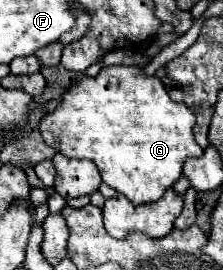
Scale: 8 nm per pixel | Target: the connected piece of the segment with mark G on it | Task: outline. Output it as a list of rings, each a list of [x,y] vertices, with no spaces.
[[[109,66],[95,78],[81,78],[57,106],[55,112],[41,120],[43,140],[67,158],[87,158],[97,164],[103,182],[125,194],[135,206],[159,200],[181,176],[187,158],[199,158],[203,148],[193,138],[195,112],[185,102],[173,102],[155,76],[145,76],[139,66]]]

